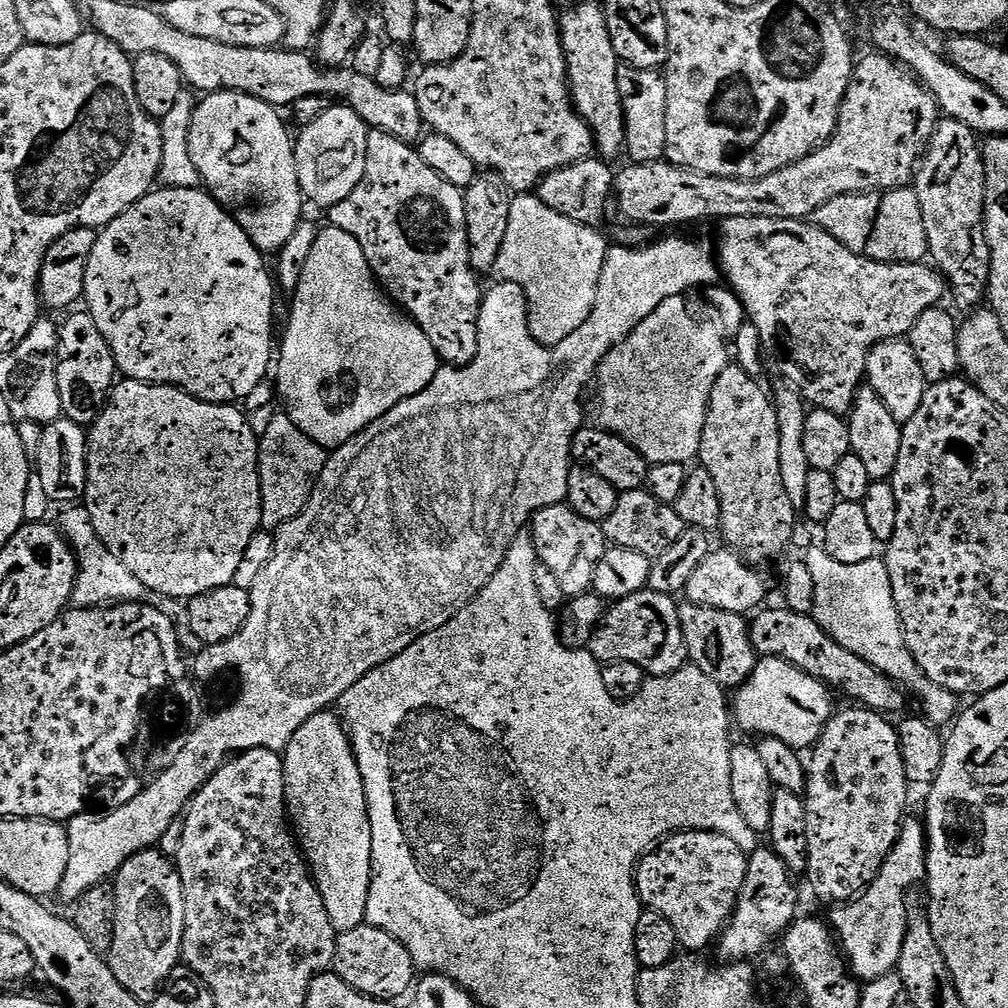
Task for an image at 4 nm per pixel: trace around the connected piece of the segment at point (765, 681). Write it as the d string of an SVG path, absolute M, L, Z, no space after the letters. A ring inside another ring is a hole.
M765 656L757 659L756 669L750 674L748 681L735 689L736 708L734 704L734 720L735 723L737 720L748 732L760 732L761 737L773 736L782 742L786 742L786 746L797 750L808 750L820 739L820 735L824 733L824 727L827 726L828 721L834 715L831 695L833 696L833 693L828 685L821 682L821 680L806 675L802 670L798 670L781 657Z

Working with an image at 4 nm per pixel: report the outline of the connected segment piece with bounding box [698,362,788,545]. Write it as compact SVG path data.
M729 362L713 381L705 428L700 435L698 464L713 479L721 498L719 527L724 530L723 539L729 545L744 536L744 528L740 528L740 524L744 524L744 512L740 512L740 504L748 500L748 508L752 508L752 492L756 492L756 504L764 504L764 500L784 500L788 494L784 476L780 473L780 416L771 398L760 389L760 382L757 377L742 370L739 364Z

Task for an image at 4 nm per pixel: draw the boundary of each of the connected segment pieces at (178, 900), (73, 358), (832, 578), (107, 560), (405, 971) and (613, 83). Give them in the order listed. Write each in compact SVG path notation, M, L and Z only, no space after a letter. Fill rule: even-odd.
M121 868L116 871L114 887L116 890L116 917L114 918L114 938L112 948L107 952L106 959L112 968L114 978L122 982L122 986L132 996L140 1000L151 1002L156 999L160 983L176 968L176 963L181 963L180 947L184 937L184 891L182 890L182 878L175 868L172 872L174 878L168 880L152 880L152 874L148 880L134 878L132 874L124 874Z
M87 314L72 316L65 322L64 329L58 332L58 344L61 349L64 347L64 360L56 364L56 384L64 388L64 393L58 397L60 411L76 424L91 426L100 416L105 394L111 393L117 379L116 359L112 357L106 338L102 338Z
M816 546L806 563L814 580L814 606L811 615L822 626L822 630L838 646L858 654L870 666L887 676L900 678L904 668L913 667L912 655L904 645L904 631L898 618L898 610L888 609L888 599L892 596L890 574L883 559L867 560L857 564L834 562L823 547Z
M72 506L65 509L60 526L63 535L76 554L77 587L76 600L81 607L99 607L113 603L139 603L149 599L150 593L138 578L118 560L94 530L93 520L83 506Z
M367 922L337 935L330 968L356 992L389 1002L395 1001L395 996L402 995L411 986L412 972L414 973L412 955L408 949L403 948L390 934Z
M599 3L576 4L559 13L558 23L573 105L592 130L595 151L601 152L601 157L616 156L626 148L624 101L620 99L622 76L618 68L616 72L618 61L610 42L610 30L606 30L604 9Z

